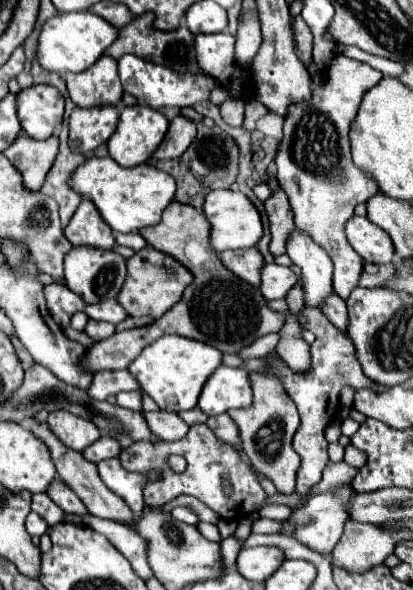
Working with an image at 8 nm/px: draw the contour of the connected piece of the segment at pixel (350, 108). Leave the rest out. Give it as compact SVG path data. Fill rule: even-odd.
M337 53L329 63L329 69L325 69L325 83L315 87L311 99L289 107L289 113L285 115L285 135L275 157L275 177L289 197L295 225L307 231L333 257L333 289L341 299L347 299L357 287L363 269L361 257L353 253L353 247L345 237L345 221L353 215L357 203L365 203L379 191L377 183L353 163L347 135L363 93L379 83L381 77L383 73L367 63Z

